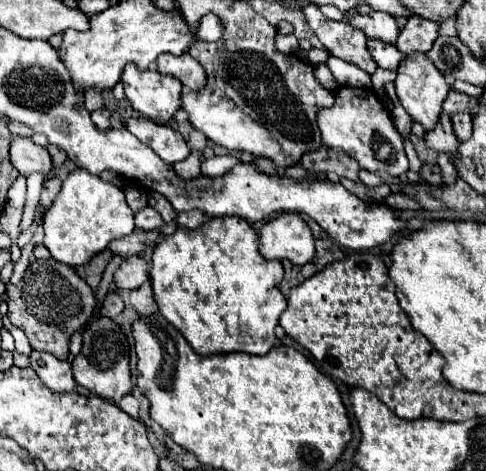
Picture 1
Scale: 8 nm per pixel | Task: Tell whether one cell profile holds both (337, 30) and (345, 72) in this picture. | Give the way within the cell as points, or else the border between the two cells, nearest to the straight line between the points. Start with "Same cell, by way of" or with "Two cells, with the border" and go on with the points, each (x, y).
Two cells, with the border (331, 55), (343, 59), (343, 61), (354, 63), (357, 67), (367, 71), (371, 76)

